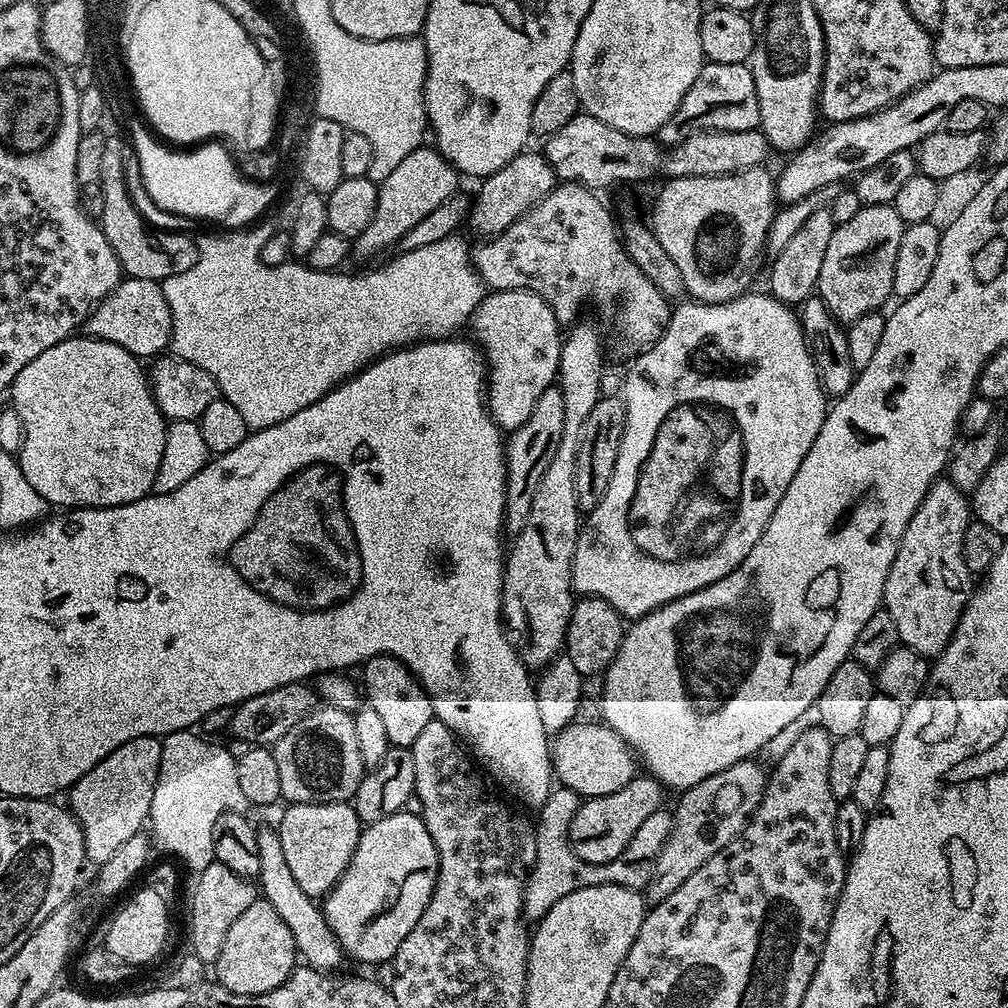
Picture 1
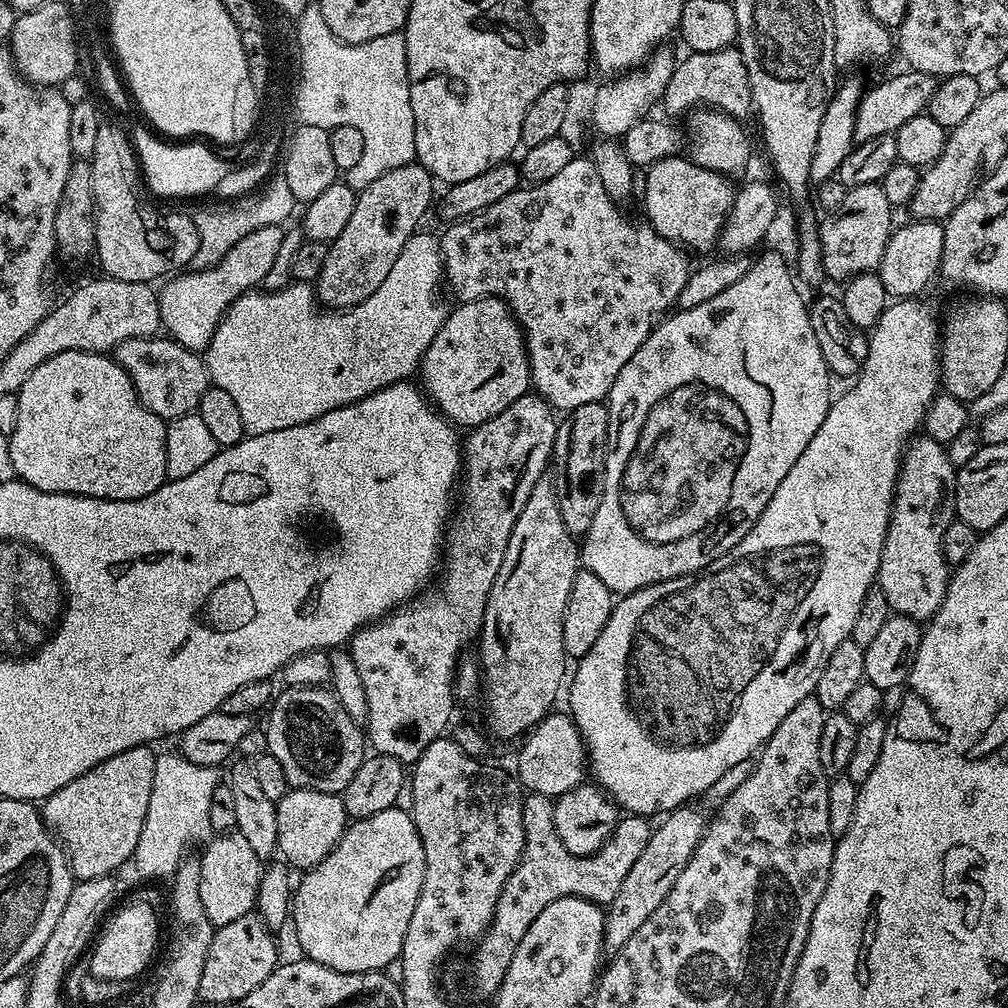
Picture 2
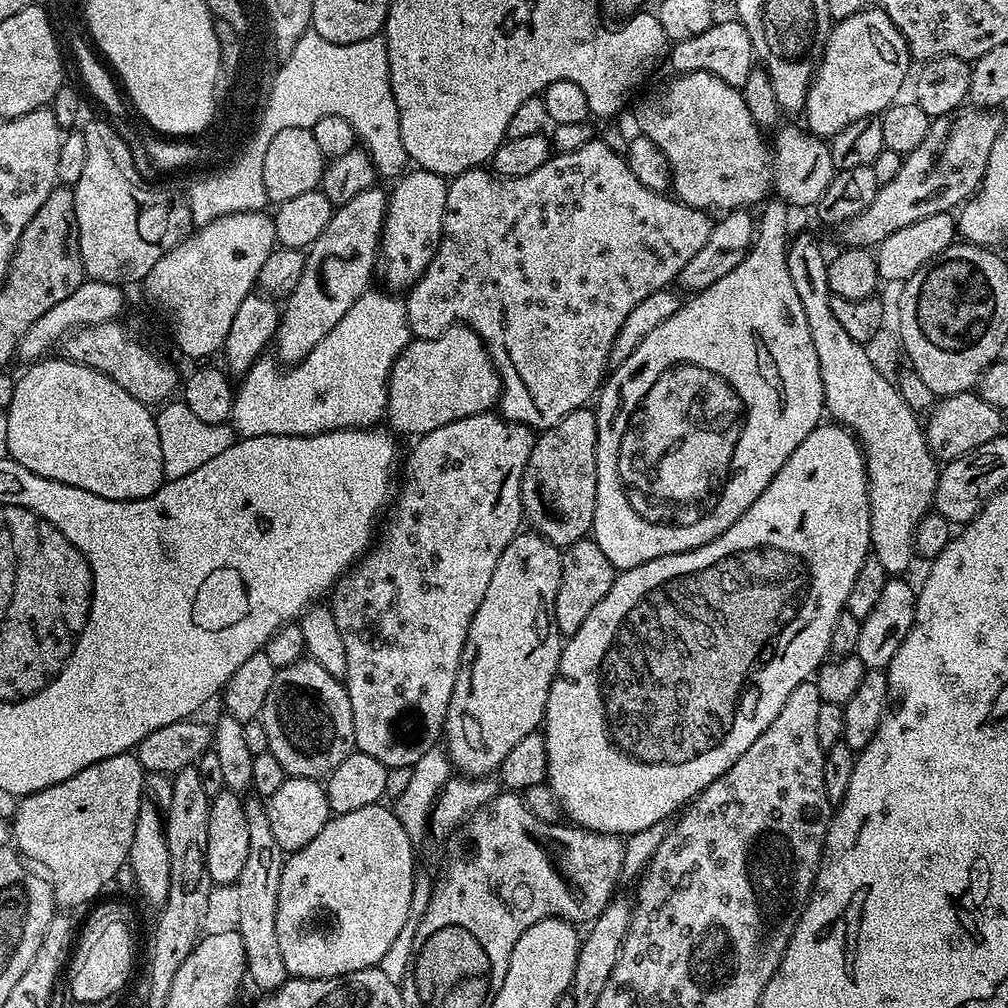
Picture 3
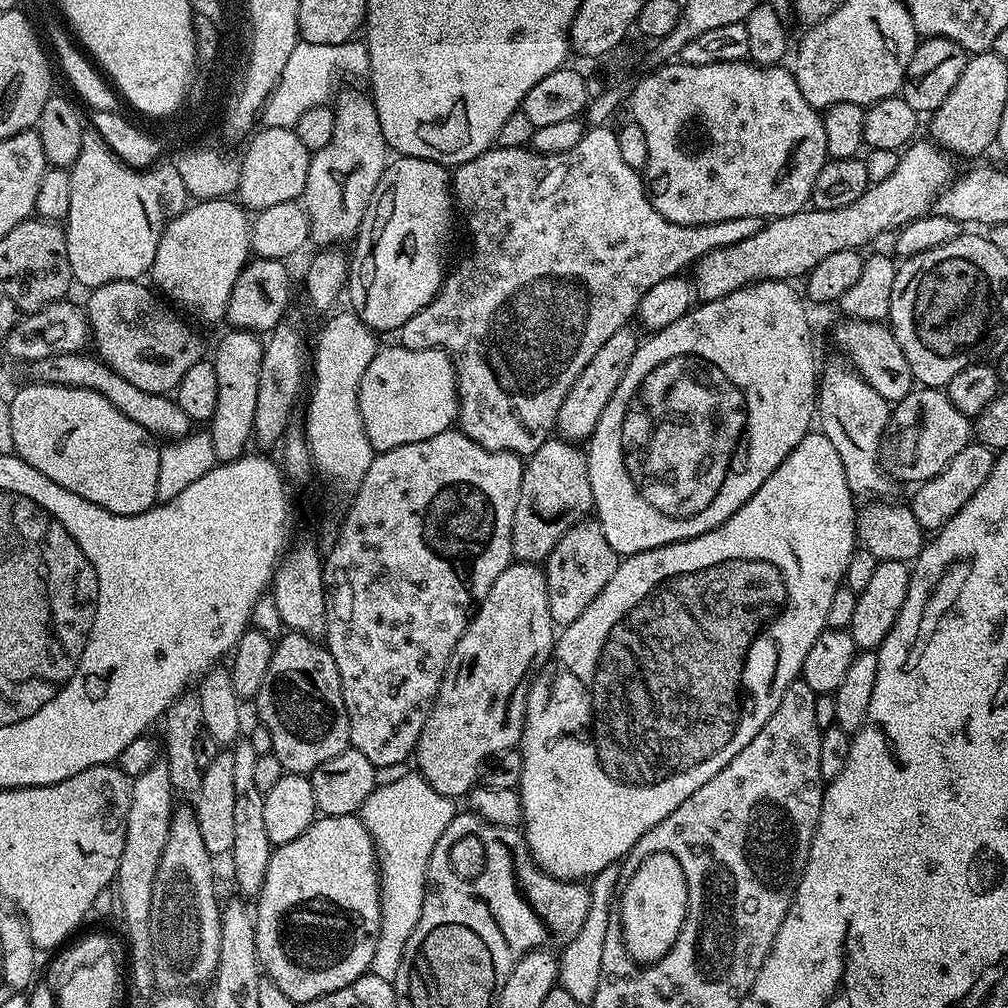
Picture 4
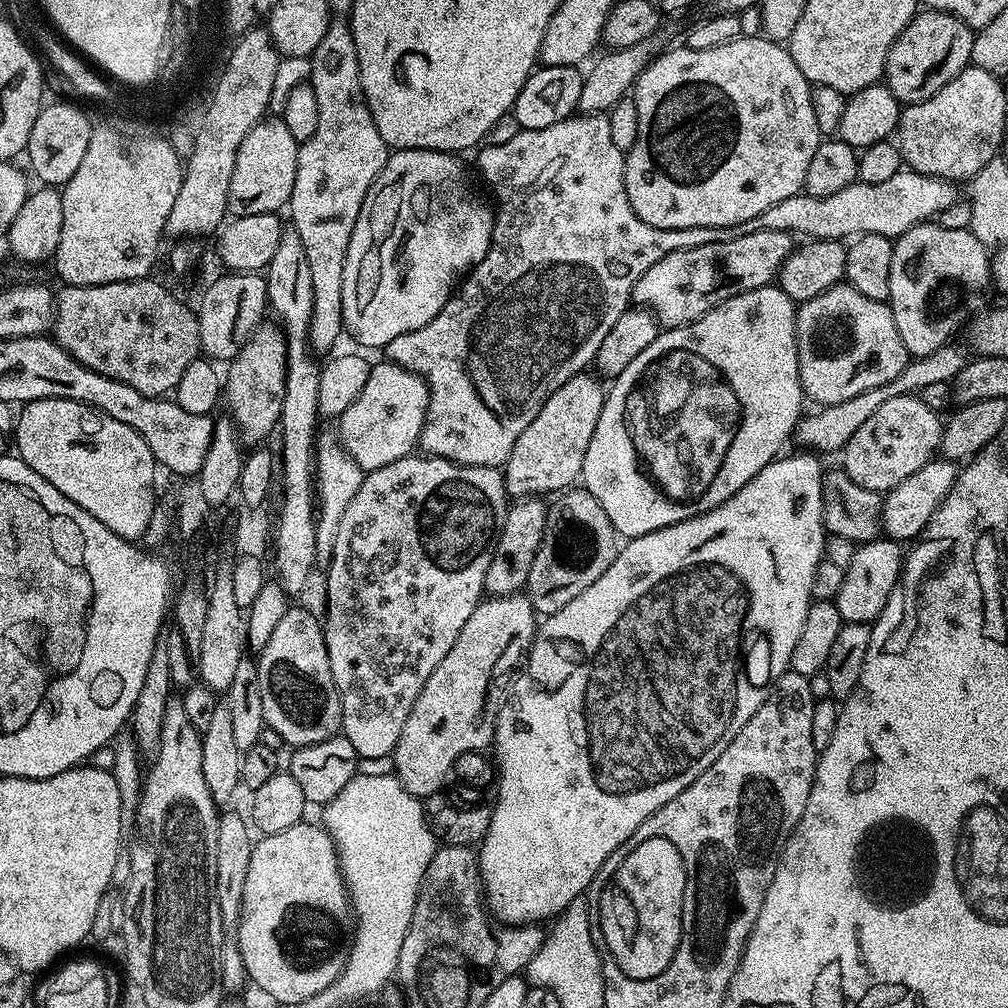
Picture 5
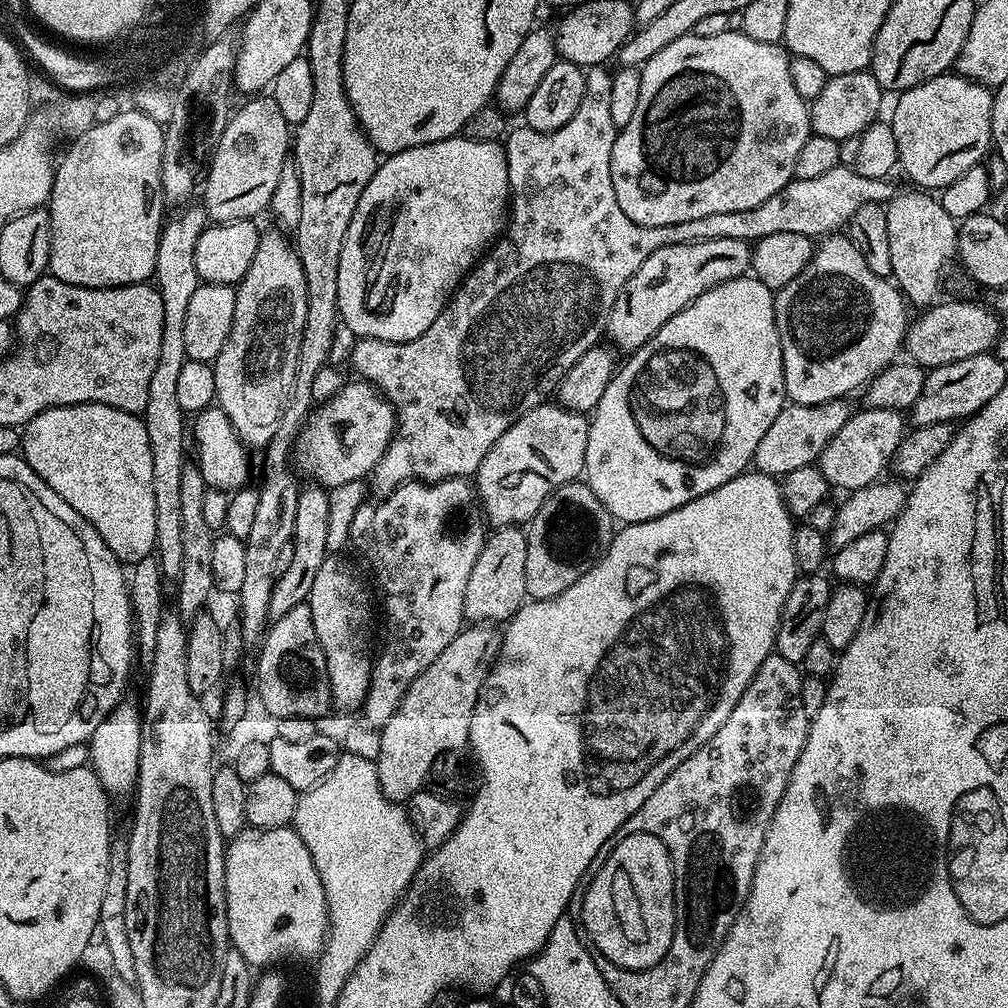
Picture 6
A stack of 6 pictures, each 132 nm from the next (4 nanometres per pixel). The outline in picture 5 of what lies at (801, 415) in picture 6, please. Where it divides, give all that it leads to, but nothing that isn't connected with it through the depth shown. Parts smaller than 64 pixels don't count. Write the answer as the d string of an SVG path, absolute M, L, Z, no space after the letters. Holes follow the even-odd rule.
M956 342L943 344L934 354L909 359L908 365L895 378L890 378L890 382L886 382L874 390L866 390L846 402L821 407L816 410L820 412L814 413L813 416L805 415L796 425L795 443L800 443L801 449L811 450L816 454L839 453L843 449L844 443L854 434L854 430L858 430L858 426L862 426L862 422L866 422L866 418L870 418L870 414L874 414L874 410L878 410L878 406L882 406L882 402L890 402L890 398L918 394L926 386L937 382L946 382L951 385L952 381L956 379L956 375L966 367L970 359L969 353L963 347L961 348L956 345Z

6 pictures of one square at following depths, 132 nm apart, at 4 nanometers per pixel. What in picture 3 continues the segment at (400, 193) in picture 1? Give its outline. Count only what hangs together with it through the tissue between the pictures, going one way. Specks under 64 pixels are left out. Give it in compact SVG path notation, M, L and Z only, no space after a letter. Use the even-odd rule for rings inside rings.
M380 186L362 190L362 194L354 194L350 202L339 205L333 211L324 233L307 248L305 269L302 270L302 276L293 292L286 297L288 305L283 305L280 325L276 331L274 356L281 365L301 364L306 354L310 354L310 350L314 350L314 346L318 346L318 342L322 342L322 338L326 338L330 330L334 330L334 326L338 326L338 322L346 318L346 310L350 310L350 306L354 306L354 302L358 302L358 298L362 298L362 294L369 291L371 284L368 283L372 280L372 271L375 268L377 271L378 268L378 253L382 248L384 218L388 214L389 197L389 193L383 192Z

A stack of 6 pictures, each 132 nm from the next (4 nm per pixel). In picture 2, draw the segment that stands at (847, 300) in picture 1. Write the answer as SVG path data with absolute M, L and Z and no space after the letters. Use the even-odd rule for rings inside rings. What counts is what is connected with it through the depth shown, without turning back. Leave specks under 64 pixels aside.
M879 184L847 189L840 205L819 221L820 241L824 255L824 275L829 281L847 282L853 276L879 269L888 239L894 231L894 209L886 202Z

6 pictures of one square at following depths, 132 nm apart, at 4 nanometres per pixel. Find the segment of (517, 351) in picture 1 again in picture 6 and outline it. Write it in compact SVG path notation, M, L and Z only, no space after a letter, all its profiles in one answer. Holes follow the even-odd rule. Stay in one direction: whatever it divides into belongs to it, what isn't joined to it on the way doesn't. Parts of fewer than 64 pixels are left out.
M356 378L353 381L353 384L345 383L332 397L323 401L305 420L300 435L296 437L295 467L301 473L304 471L309 476L309 481L315 482L325 490L337 488L351 480L364 480L374 470L374 466L388 449L392 435L396 433L396 409L392 407L390 401L385 400L380 395L380 389L367 380Z

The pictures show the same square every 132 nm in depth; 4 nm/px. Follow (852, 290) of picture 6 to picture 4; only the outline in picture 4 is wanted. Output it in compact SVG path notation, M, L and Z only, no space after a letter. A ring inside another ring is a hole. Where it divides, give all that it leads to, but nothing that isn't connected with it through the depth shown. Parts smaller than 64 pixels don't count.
M851 318L843 321L836 328L836 340L840 343L842 351L848 354L847 363L852 366L860 377L882 398L889 402L895 402L906 398L908 392L913 391L914 381L912 371L906 362L906 354L902 354L902 346L894 338L891 327L880 322L870 320L854 320Z

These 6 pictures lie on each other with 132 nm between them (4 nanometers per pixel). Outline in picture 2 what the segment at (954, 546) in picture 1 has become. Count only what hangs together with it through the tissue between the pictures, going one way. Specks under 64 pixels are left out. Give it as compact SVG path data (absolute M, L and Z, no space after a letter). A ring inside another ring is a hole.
M927 434L917 435L904 449L904 459L900 462L900 478L896 481L896 495L892 497L892 517L886 530L886 542L882 546L876 579L891 611L909 616L911 620L931 620L938 606L942 606L942 598L948 589L950 565L944 556L944 539L946 528L956 519L957 471L957 465L950 462L947 447L931 440Z

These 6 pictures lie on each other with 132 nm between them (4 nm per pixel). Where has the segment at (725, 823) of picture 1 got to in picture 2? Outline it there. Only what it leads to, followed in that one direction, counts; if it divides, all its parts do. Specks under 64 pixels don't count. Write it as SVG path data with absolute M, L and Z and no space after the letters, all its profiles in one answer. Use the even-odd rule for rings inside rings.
M681 806L672 809L661 819L664 821L660 825L652 828L652 836L646 842L646 850L638 854L638 862L630 866L630 874L626 874L617 896L607 905L604 948L610 950L609 953L620 952L622 946L630 942L630 937L637 932L638 926L642 926L642 922L646 922L646 918L650 918L650 914L654 914L654 910L662 906L666 894L670 894L674 882L678 882L678 874L686 870L686 862L690 862L698 842L704 837L706 827L706 816L705 820L703 816L705 813L699 807L692 807Z

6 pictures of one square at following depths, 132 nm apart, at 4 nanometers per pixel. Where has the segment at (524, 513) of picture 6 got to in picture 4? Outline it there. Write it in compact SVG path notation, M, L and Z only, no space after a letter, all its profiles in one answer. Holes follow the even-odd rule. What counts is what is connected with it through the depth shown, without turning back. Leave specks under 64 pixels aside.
M625 326L616 331L613 336L606 338L606 346L586 362L586 370L578 374L573 382L571 390L566 394L562 406L558 410L558 418L555 427L560 428L559 435L569 442L584 442L592 435L592 431L598 426L598 418L602 418L602 410L606 410L606 402L618 390L618 382L626 374L630 362L634 358L638 347L638 339L631 332L631 327Z

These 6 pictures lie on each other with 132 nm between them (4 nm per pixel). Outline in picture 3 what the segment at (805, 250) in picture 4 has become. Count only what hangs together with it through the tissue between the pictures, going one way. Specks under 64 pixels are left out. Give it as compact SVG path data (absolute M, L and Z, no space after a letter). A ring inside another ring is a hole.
M961 106L935 117L929 123L922 146L904 156L898 175L877 187L874 202L862 214L839 225L841 245L872 250L890 238L894 230L910 226L910 222L959 209L984 183L990 149L1006 122L1000 114L991 108Z

